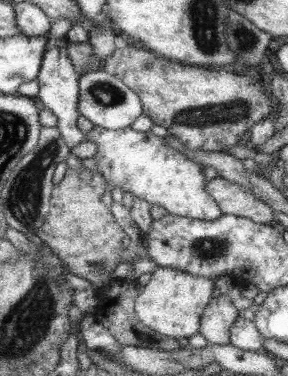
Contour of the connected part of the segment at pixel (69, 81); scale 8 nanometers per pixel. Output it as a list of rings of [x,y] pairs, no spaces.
[[[61,19],[53,21],[53,27],[49,32],[49,41],[47,41],[45,55],[42,60],[42,69],[37,76],[40,85],[39,94],[36,96],[46,109],[49,109],[57,116],[58,122],[56,128],[61,132],[63,139],[70,149],[81,140],[86,139],[86,134],[77,126],[79,117],[79,78],[80,73],[73,65],[68,56],[67,39],[64,37],[73,27],[71,19]]]

